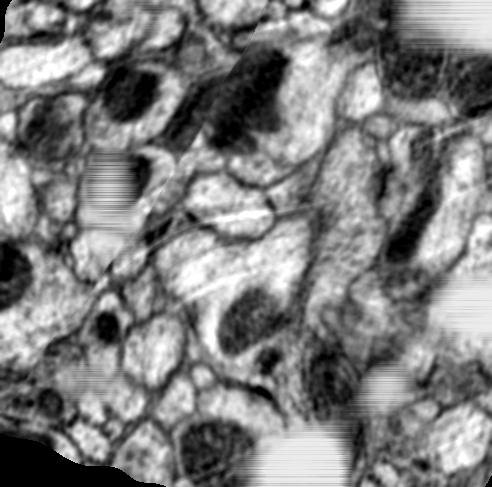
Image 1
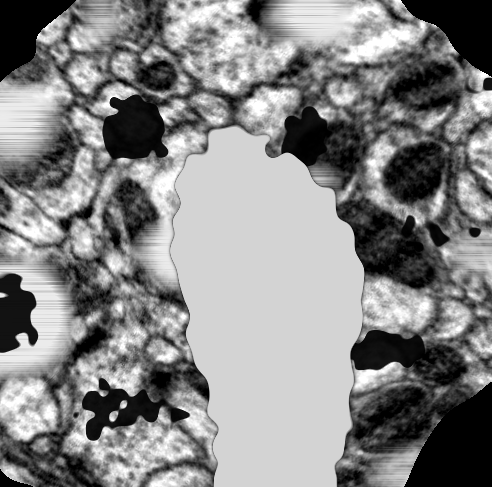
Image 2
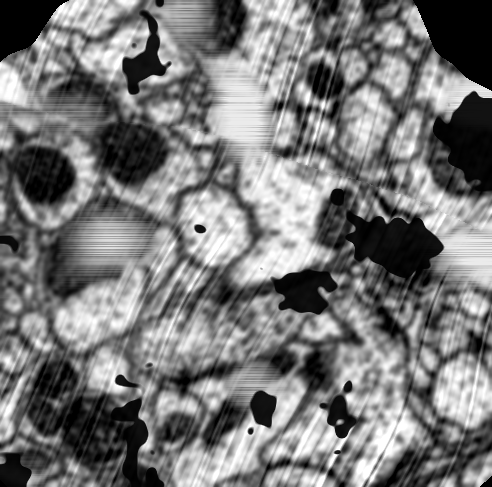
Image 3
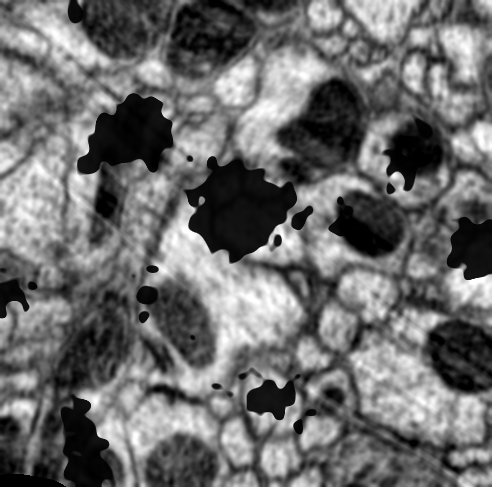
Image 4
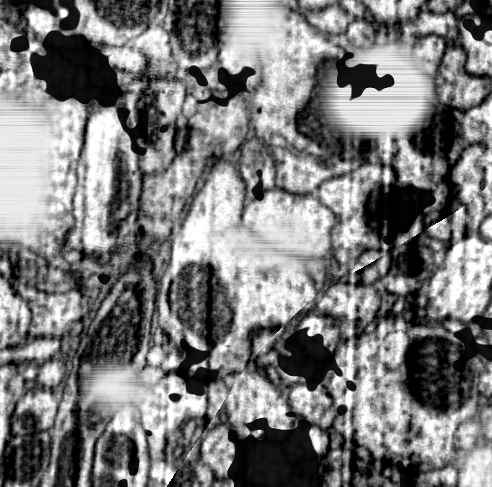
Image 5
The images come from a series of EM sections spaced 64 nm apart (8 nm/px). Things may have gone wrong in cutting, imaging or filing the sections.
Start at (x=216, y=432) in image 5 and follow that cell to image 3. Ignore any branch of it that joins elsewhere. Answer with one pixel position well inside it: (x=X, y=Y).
(x=405, y=140)

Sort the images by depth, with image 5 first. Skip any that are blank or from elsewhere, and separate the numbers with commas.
5, 4, 1, 3, 2

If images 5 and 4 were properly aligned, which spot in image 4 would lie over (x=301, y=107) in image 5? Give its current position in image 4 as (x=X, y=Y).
(x=288, y=120)

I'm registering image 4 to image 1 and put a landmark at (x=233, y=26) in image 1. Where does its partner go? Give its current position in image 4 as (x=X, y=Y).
(x=374, y=44)

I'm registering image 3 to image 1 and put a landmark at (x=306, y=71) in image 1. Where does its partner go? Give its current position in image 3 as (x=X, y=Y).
(x=75, y=319)

